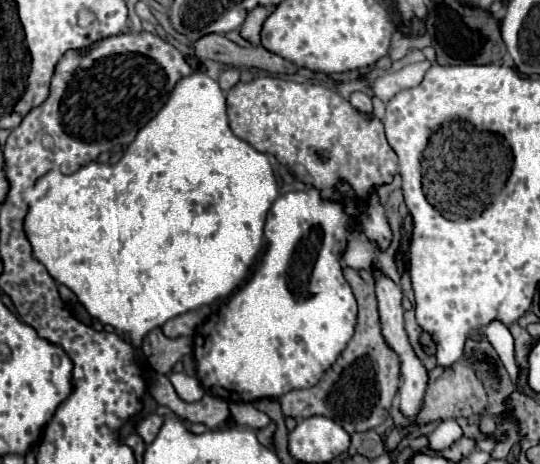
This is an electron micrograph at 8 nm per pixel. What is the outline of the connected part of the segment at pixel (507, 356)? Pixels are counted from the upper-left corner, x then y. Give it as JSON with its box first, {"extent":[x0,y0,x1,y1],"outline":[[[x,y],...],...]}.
{"extent":[485,321,519,383],"outline":[[[491,321],[487,327],[485,327],[485,337],[489,339],[489,343],[493,345],[493,349],[497,351],[501,363],[505,365],[507,373],[511,375],[511,381],[517,383],[519,379],[519,367],[513,359],[513,335],[509,331],[509,327],[501,321]]]}

